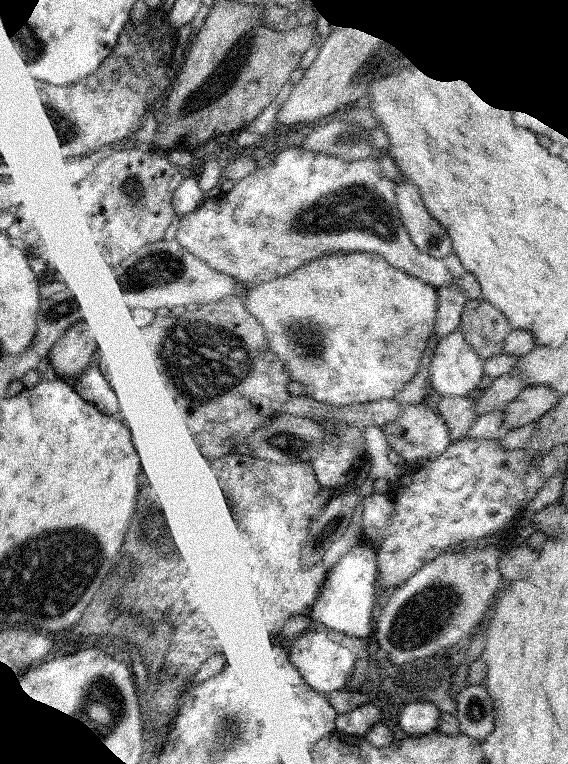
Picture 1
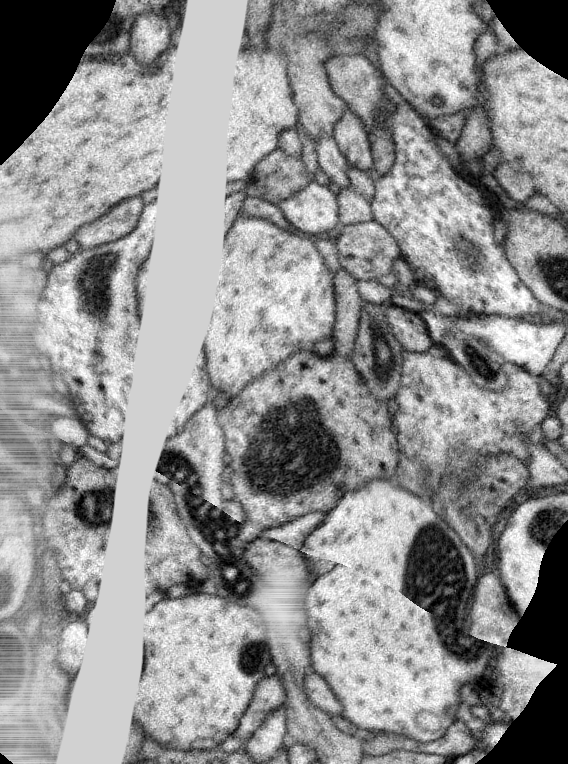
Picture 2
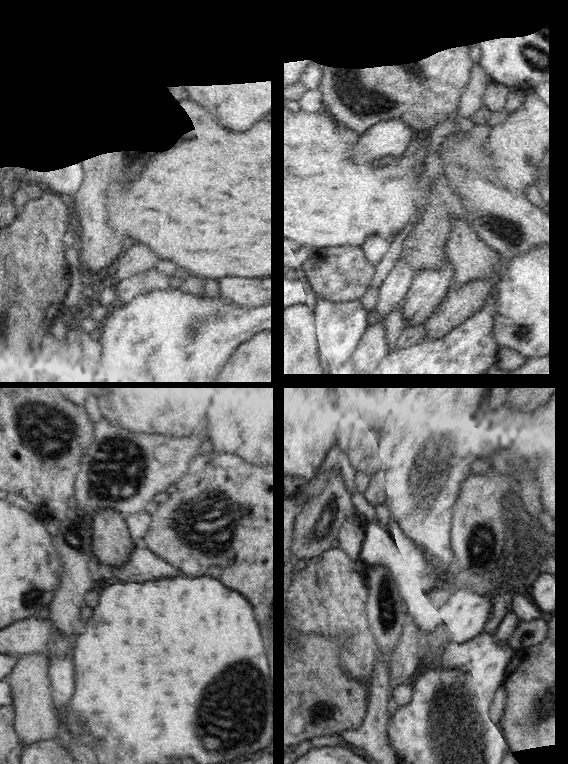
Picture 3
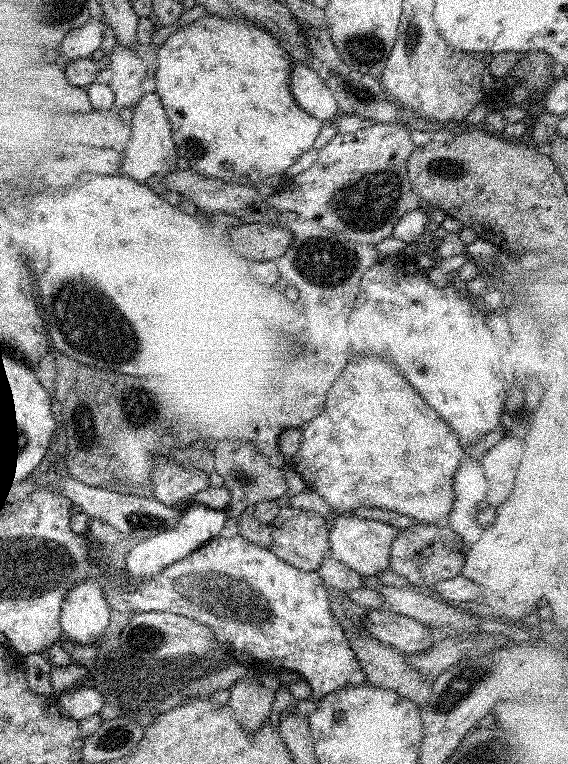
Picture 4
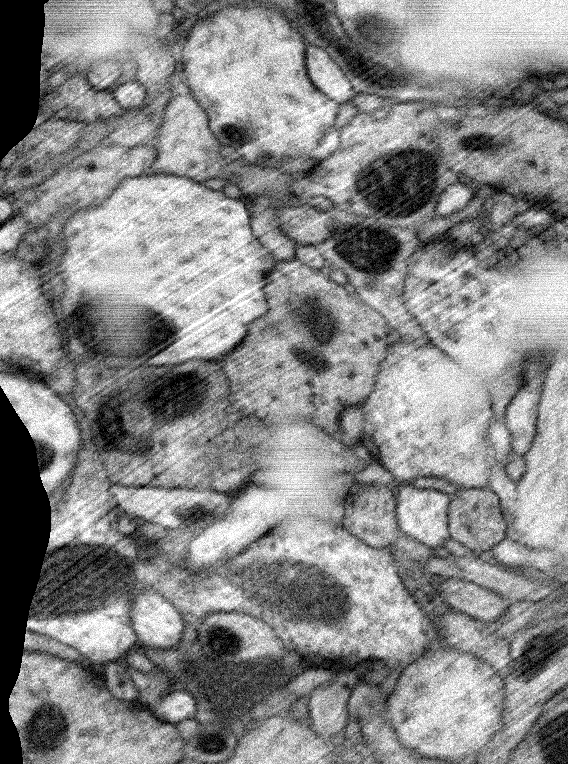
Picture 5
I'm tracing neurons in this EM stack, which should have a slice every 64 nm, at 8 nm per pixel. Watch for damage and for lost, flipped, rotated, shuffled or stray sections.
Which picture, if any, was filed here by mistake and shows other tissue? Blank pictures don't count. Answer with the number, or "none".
none

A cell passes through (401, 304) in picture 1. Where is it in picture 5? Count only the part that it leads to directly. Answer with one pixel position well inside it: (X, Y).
(428, 417)

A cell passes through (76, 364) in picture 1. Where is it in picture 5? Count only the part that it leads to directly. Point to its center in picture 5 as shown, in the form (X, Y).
(304, 225)

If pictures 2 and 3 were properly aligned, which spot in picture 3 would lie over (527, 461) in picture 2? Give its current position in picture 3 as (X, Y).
(368, 718)

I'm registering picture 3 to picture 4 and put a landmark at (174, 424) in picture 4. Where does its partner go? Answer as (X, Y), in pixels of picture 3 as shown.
(297, 606)

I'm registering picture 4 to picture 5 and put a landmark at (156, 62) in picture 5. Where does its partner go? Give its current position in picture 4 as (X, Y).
(129, 66)

